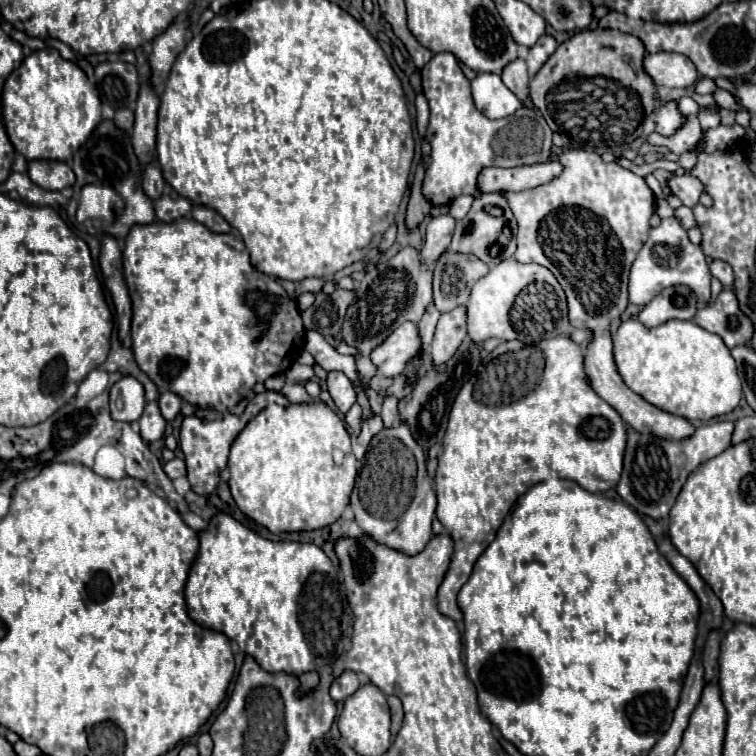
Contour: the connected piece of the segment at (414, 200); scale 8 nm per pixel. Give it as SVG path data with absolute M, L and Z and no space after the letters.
M424 157L420 159L416 167L416 175L412 181L412 193L410 193L410 203L408 203L408 213L406 213L406 225L416 227L420 221L430 213L430 201L422 195L422 179L424 179Z

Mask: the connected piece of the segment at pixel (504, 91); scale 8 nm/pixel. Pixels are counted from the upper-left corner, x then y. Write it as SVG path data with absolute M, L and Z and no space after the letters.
M478 73L472 79L472 99L476 109L488 119L514 115L522 107L522 101L502 83L496 73Z

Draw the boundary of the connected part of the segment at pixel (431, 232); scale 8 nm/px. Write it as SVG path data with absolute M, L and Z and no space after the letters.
M452 215L434 217L434 219L428 223L426 241L424 241L424 247L422 247L422 251L420 251L422 261L424 261L426 265L430 265L432 261L436 261L436 259L450 247L452 233L454 233L454 225L456 225L456 219L454 219Z

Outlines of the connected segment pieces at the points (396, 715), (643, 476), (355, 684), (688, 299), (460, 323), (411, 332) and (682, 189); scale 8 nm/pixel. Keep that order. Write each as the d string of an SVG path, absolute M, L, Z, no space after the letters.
M388 697L390 713L392 713L392 735L396 735L402 727L402 703L398 697Z
M714 421L708 425L696 427L694 435L682 441L668 441L660 437L652 437L648 433L638 433L632 427L628 427L628 443L624 453L624 471L622 479L616 487L618 495L630 505L640 507L636 509L642 515L662 519L668 517L670 507L674 505L686 477L706 459L720 455L720 451L728 449L732 443L732 421Z
M344 671L340 677L336 677L336 681L330 687L330 695L334 701L344 701L346 697L350 697L356 689L360 687L360 679L358 673L354 671Z
M668 287L640 311L638 319L646 327L658 327L670 319L692 319L696 303L698 299L690 287Z
M460 305L452 311L442 313L430 345L434 367L444 365L456 353L464 337L466 337L466 307Z
M402 323L382 345L372 351L372 363L386 377L402 375L408 363L420 353L422 341L416 323Z
M674 175L666 181L666 185L672 189L672 193L686 205L686 207L694 207L698 203L698 197L704 191L704 185L692 177L692 175Z

